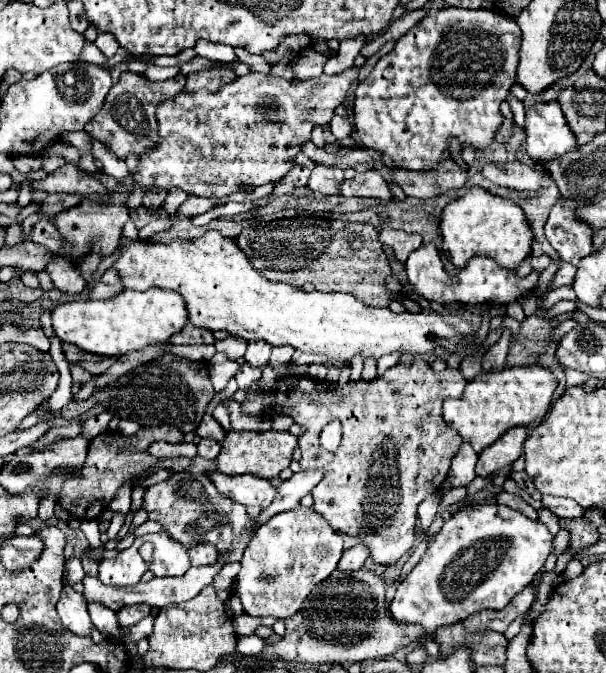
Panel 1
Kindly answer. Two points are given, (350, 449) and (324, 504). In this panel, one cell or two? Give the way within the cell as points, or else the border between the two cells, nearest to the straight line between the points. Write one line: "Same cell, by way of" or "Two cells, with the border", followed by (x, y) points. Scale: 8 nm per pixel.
Same cell, by way of (354, 479), (336, 511)

